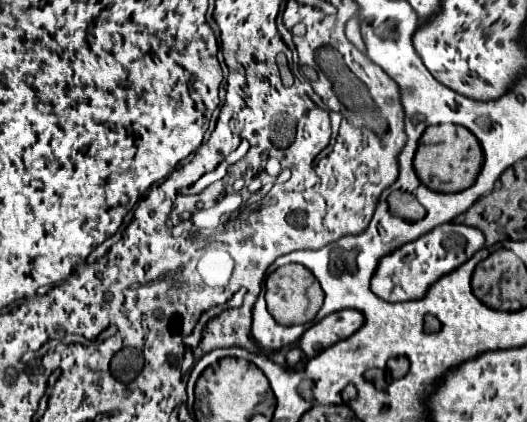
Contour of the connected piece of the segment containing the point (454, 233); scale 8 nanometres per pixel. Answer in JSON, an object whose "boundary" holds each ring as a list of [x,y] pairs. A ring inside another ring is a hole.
{"boundary":[[[443,223],[433,231],[425,233],[415,243],[405,243],[393,253],[379,259],[379,265],[371,277],[371,291],[385,301],[409,301],[421,299],[425,291],[443,275],[451,273],[465,261],[469,261],[483,245],[485,237],[479,229],[461,223]]]}

